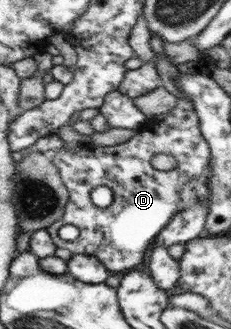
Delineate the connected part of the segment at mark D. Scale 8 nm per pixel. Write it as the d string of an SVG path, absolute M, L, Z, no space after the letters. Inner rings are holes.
M173 98L173 105L166 116L150 121L142 131L132 133L130 140L108 146L86 146L79 150L58 149L51 154L53 163L58 167L59 175L69 193L63 216L54 222L47 232L57 248L67 248L74 255L94 256L100 260L111 274L125 274L142 263L146 248L156 240L158 234L170 223L172 216L184 211L197 198L207 200L210 197L209 178L213 174L211 148L202 136L199 115L193 103L185 98ZM156 154L170 154L176 158L176 167L171 171L154 169L150 160ZM97 186L108 186L114 193L114 202L108 208L98 208L92 203L91 192ZM63 225L78 228L80 236L72 242L62 240L58 235Z

